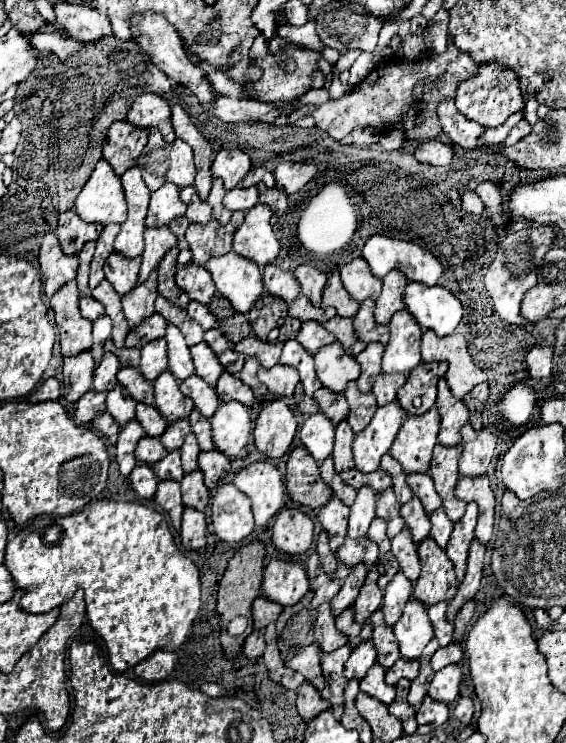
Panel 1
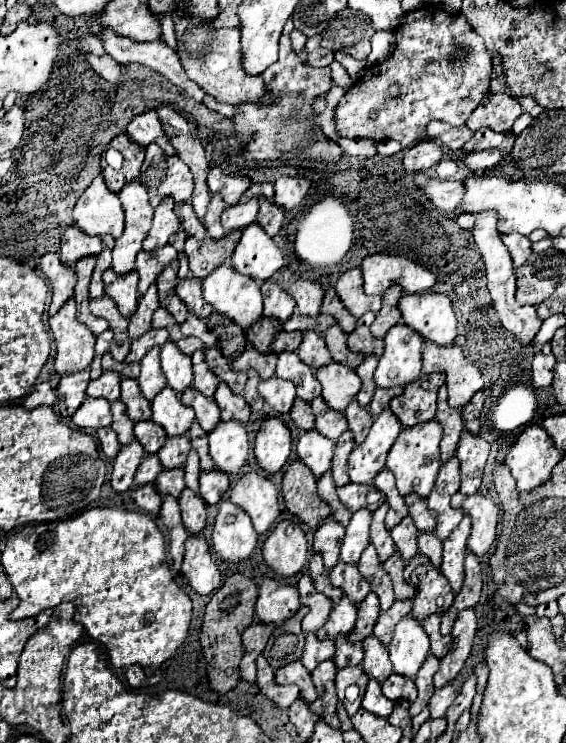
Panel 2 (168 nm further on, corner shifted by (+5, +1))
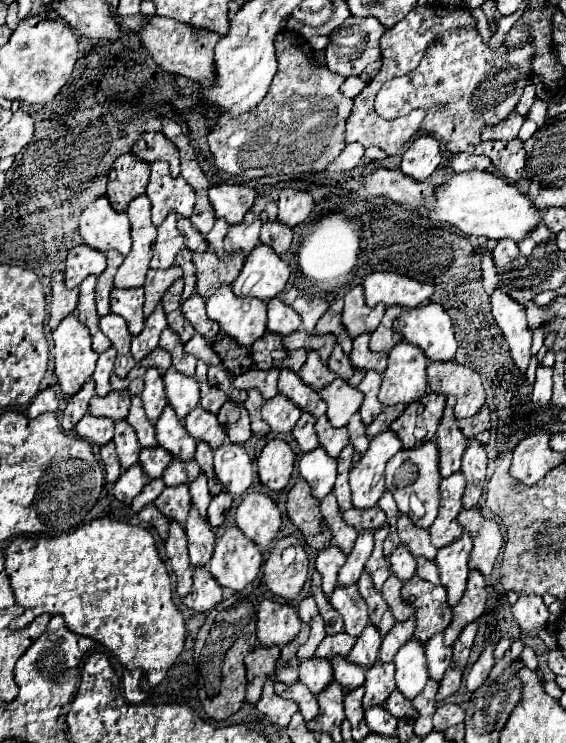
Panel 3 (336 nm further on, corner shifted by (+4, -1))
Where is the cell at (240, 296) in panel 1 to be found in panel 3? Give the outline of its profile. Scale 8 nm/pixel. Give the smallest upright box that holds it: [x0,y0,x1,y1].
[206,286,266,346]

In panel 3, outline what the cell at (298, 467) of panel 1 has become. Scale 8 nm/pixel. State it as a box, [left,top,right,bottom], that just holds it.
[288,480,330,552]

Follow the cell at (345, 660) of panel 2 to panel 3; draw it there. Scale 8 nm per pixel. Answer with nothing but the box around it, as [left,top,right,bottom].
[332,656,364,692]

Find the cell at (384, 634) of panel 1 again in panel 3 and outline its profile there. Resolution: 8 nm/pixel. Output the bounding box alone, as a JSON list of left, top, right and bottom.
[364,662,396,708]

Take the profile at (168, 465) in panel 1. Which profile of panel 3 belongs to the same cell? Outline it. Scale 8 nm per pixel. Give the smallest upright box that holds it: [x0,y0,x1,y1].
[154,486,190,526]

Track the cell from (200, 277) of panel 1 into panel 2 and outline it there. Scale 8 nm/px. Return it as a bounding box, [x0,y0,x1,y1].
[175,278,213,318]

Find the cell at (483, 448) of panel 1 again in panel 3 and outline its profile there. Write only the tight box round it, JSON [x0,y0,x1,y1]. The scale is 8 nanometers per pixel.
[460,440,488,508]

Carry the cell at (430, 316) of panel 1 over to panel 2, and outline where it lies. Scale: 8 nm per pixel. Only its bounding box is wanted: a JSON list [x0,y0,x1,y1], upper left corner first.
[399,294,453,346]

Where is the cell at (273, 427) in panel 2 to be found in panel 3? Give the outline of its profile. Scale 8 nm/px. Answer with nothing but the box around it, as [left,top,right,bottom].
[258,438,294,492]

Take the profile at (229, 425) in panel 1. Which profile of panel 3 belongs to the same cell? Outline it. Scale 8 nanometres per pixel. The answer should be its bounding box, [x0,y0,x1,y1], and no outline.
[214,442,254,498]

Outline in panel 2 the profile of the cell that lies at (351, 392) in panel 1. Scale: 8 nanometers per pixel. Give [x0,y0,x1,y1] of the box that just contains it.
[345,400,373,442]

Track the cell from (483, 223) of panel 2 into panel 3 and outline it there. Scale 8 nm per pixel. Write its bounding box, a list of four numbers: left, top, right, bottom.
[490,290,532,372]

